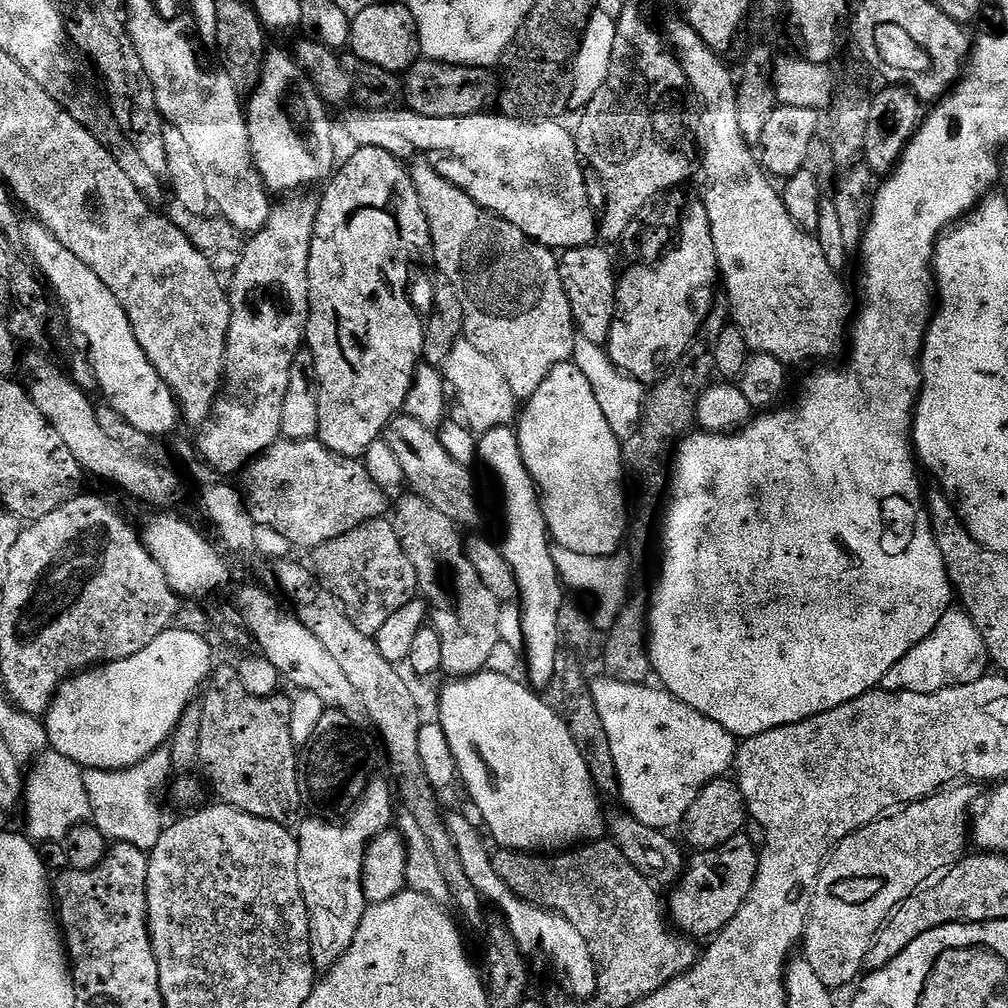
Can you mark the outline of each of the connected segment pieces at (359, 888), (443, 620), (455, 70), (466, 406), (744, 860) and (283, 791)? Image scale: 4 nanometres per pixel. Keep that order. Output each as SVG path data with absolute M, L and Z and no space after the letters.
M376 778L369 779L368 781L368 789L364 791L364 796L361 800L357 800L354 807L349 811L346 819L343 822L336 822L340 824L331 824L328 820L307 820L307 818L301 819L299 821L298 827L300 827L300 832L298 831L298 839L300 842L300 861L298 862L298 882L302 886L302 894L304 895L304 901L306 902L306 906L308 907L308 917L310 918L310 942L312 943L312 963L316 965L317 969L320 970L331 970L334 965L336 965L337 962L341 960L341 958L346 954L346 950L350 950L350 946L354 942L354 938L358 934L358 926L362 922L362 918L364 917L364 912L368 907L370 906L370 901L367 899L367 897L364 896L364 857L368 854L368 846L369 843L376 839L377 836L380 835L381 832L389 831L390 823L392 820L394 820L394 812L392 816L392 788L390 785L387 784L384 780L376 780Z
M407 495L401 498L400 505L396 508L394 524L400 533L406 554L410 554L410 562L414 562L416 573L420 575L419 591L432 607L430 624L438 630L438 638L442 638L442 669L445 673L449 672L452 678L467 678L487 665L484 663L491 658L496 644L501 643L498 630L500 605L492 591L482 582L482 578L478 578L476 567L469 562L465 541L460 541L461 529L458 525L446 518L446 514L434 510L434 506L430 506L421 496Z
M424 58L413 64L403 77L402 96L411 111L426 114L426 118L475 116L483 113L487 109L484 107L496 96L494 73L486 68L463 68Z
M458 342L453 346L452 353L443 365L442 372L451 391L452 388L456 391L456 400L460 403L461 410L468 415L468 420L473 425L468 424L473 429L487 430L508 426L517 419L518 398L510 390L510 382L506 382L500 367L489 356L482 354L482 350L478 350L473 344Z
M741 834L726 846L697 851L696 857L687 861L683 876L675 881L672 897L666 900L671 923L681 933L692 938L712 938L736 917L756 881L759 864L757 845L752 845L746 837Z
M242 686L210 697L200 720L201 765L223 803L288 826L291 820L301 819L300 807L304 804L302 772L300 776L300 764L296 761L298 747L291 737L289 721L268 704L271 703L267 699L252 696Z

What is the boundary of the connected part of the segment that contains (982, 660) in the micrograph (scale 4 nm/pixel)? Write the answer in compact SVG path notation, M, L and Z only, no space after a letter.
M949 612L939 620L938 626L918 646L912 648L900 659L895 666L883 676L881 689L886 692L908 693L937 693L944 688L953 688L958 685L969 685L970 682L980 681L990 666L990 657L985 640L977 630L974 622L967 613Z

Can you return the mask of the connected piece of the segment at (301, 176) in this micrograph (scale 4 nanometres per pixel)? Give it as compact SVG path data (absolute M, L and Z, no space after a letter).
M271 51L251 96L246 106L248 136L265 187L276 193L325 183L337 163L329 109L295 59L289 53Z

